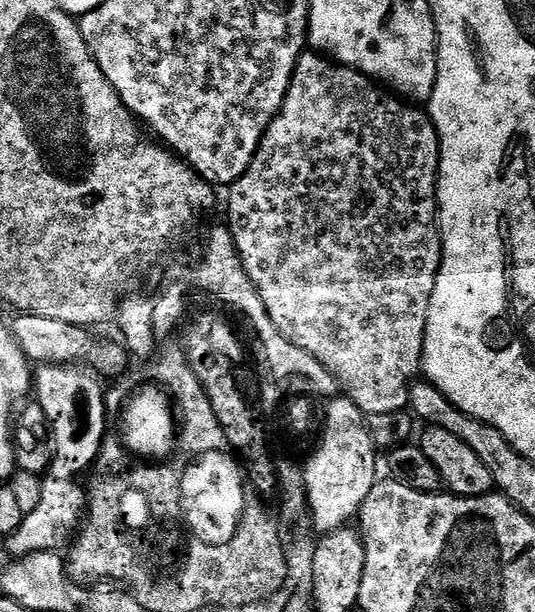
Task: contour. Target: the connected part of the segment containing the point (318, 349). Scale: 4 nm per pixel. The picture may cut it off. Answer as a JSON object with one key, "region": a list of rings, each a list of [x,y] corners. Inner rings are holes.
{"region":[[[304,52],[301,53],[300,59],[296,61],[296,67],[290,80],[290,88],[286,92],[286,100],[282,104],[280,113],[274,116],[274,120],[266,128],[250,168],[246,168],[244,175],[232,183],[227,191],[227,194],[229,194],[226,225],[234,236],[234,244],[236,245],[236,251],[240,254],[244,271],[248,273],[254,288],[262,296],[262,304],[266,304],[266,312],[270,312],[270,320],[274,320],[274,328],[278,328],[278,332],[282,332],[282,336],[286,336],[286,340],[290,340],[290,344],[298,344],[298,348],[303,348],[304,351],[310,352],[310,356],[314,356],[314,360],[318,360],[318,364],[325,366],[340,381],[341,391],[366,416],[374,413],[394,414],[400,411],[407,411],[410,406],[412,387],[422,374],[424,341],[426,340],[426,324],[428,323],[428,313],[430,312],[430,300],[432,299],[434,284],[436,283],[436,277],[440,271],[442,261],[442,239],[438,233],[438,203],[436,201],[439,173],[440,137],[436,131],[436,125],[432,123],[431,117],[419,105],[409,104],[407,101],[401,100],[395,93],[389,92],[385,87],[373,82],[371,78],[366,77],[366,75],[354,68],[341,66],[340,63],[333,62],[331,58],[319,52]]]}

